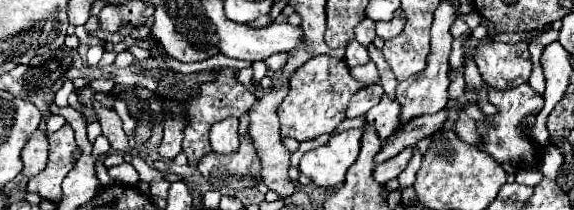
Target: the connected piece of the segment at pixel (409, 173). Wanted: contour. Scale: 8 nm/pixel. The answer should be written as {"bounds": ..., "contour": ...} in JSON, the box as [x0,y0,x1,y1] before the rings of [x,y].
{"bounds":[397,147,422,189],"contour":[[[417,147],[414,148],[414,156],[411,158],[407,168],[397,177],[400,189],[413,186],[416,179],[416,173],[420,169],[422,154]]]}

